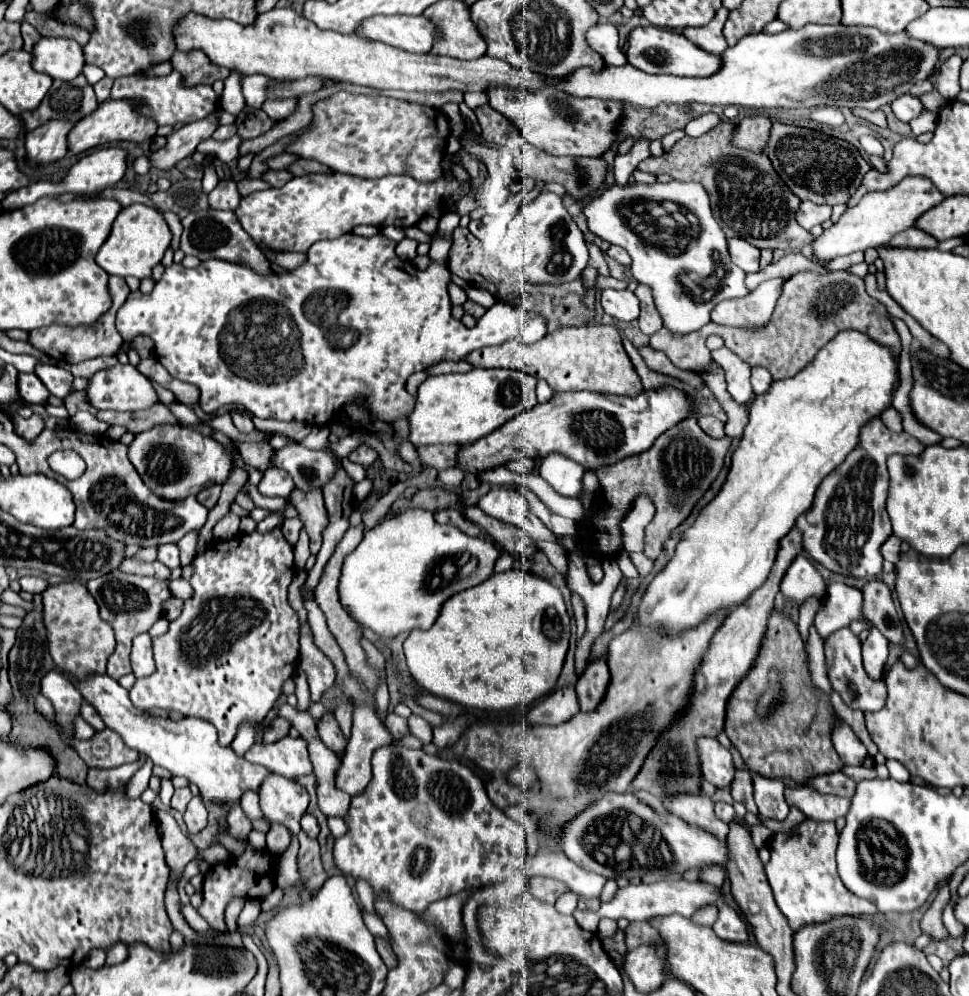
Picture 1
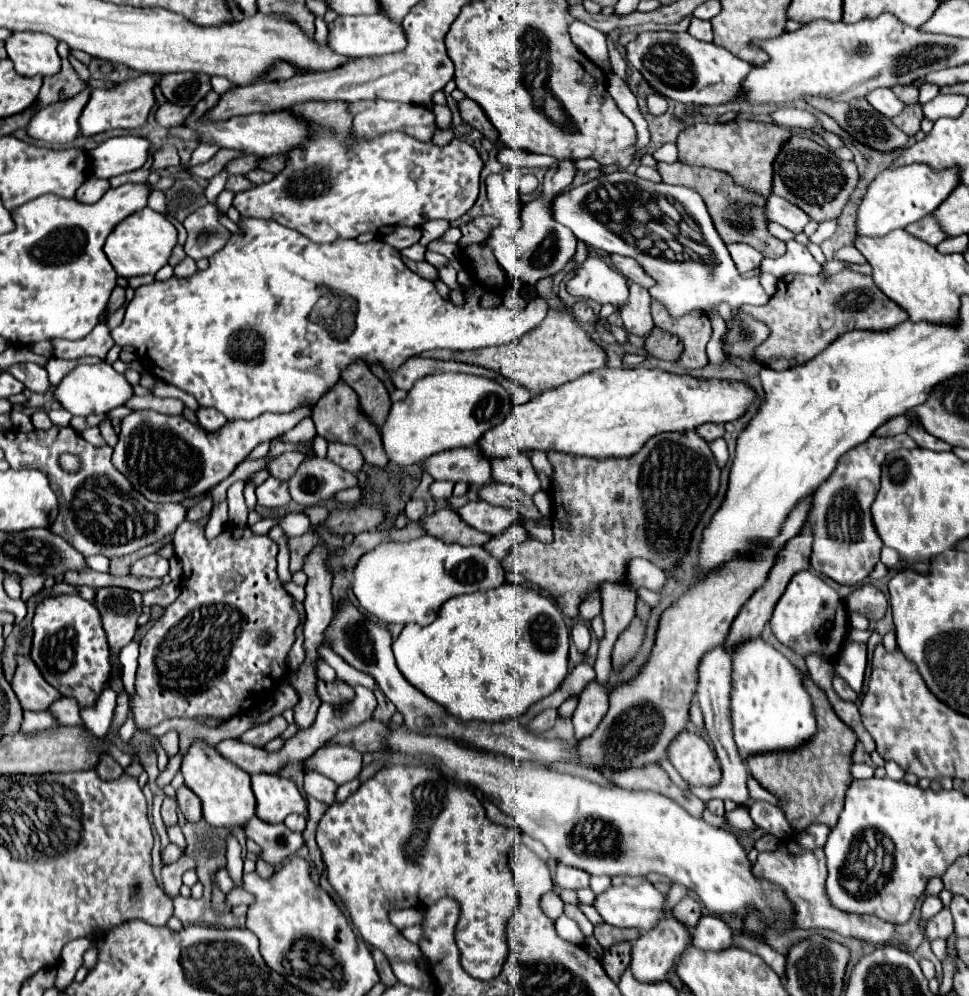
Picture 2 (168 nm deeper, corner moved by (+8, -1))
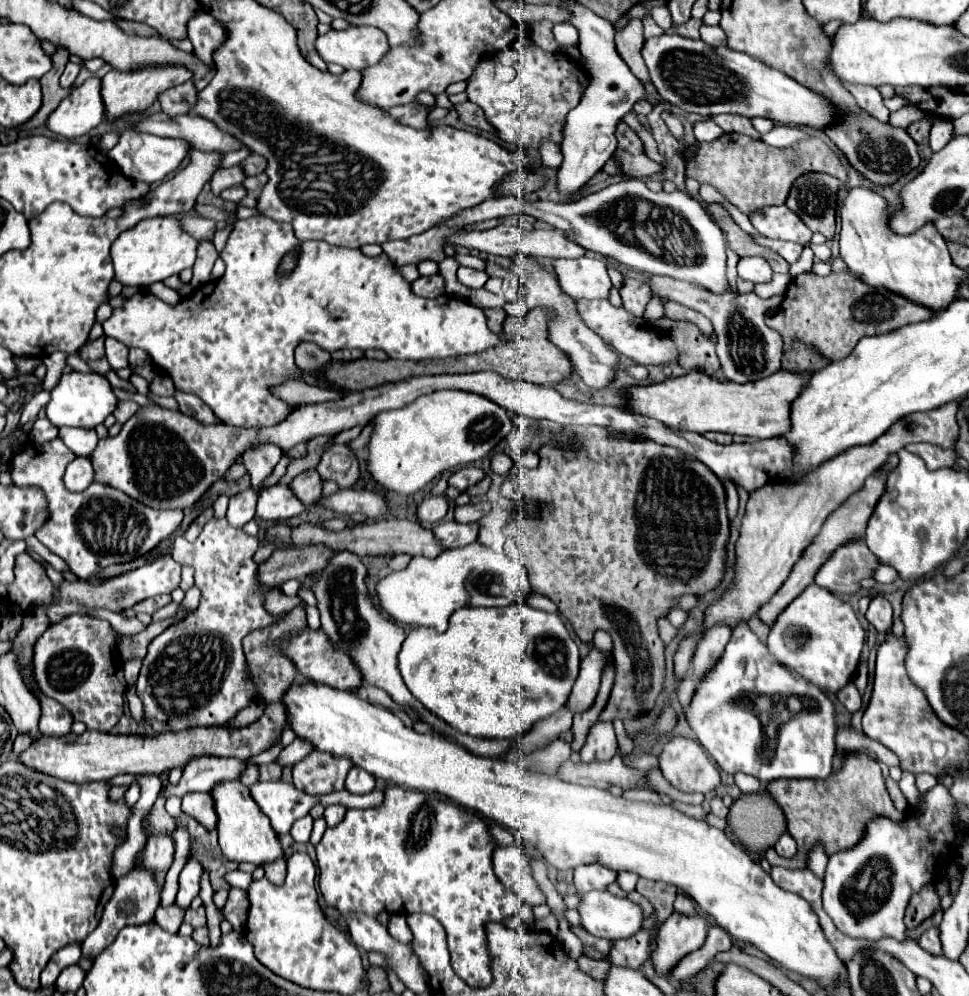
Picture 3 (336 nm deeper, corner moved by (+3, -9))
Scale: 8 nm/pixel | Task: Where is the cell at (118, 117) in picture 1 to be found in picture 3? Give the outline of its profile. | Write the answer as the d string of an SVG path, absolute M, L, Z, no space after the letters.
M179 64L175 68L143 68L143 72L119 72L117 68L111 68L103 78L103 90L101 90L107 118L113 120L121 118L123 114L141 112L157 100L159 92L165 92L167 88L183 84L187 80L191 80L191 70L179 68Z

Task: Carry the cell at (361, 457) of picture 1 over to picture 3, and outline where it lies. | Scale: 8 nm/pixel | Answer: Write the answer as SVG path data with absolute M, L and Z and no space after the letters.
M333 444L323 454L317 472L321 480L333 480L339 488L349 488L359 478L359 460L345 444Z

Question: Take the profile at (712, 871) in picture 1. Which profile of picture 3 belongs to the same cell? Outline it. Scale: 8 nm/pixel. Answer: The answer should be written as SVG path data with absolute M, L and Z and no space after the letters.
M655 926L651 930L637 932L635 936L613 940L609 950L611 964L619 964L625 968L639 968L649 958L649 940L655 934Z

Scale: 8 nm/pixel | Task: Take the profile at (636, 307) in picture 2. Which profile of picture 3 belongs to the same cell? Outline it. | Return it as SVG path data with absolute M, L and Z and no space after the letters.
M625 276L623 278L623 286L621 286L619 292L621 292L621 298L623 298L623 308L629 310L633 316L641 318L647 302L651 300L649 284Z

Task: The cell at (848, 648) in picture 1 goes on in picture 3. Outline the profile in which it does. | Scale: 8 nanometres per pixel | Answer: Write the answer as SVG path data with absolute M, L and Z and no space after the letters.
M847 684L843 690L839 690L837 698L849 712L857 712L861 708L862 696L859 694L859 690L855 688L855 684Z

